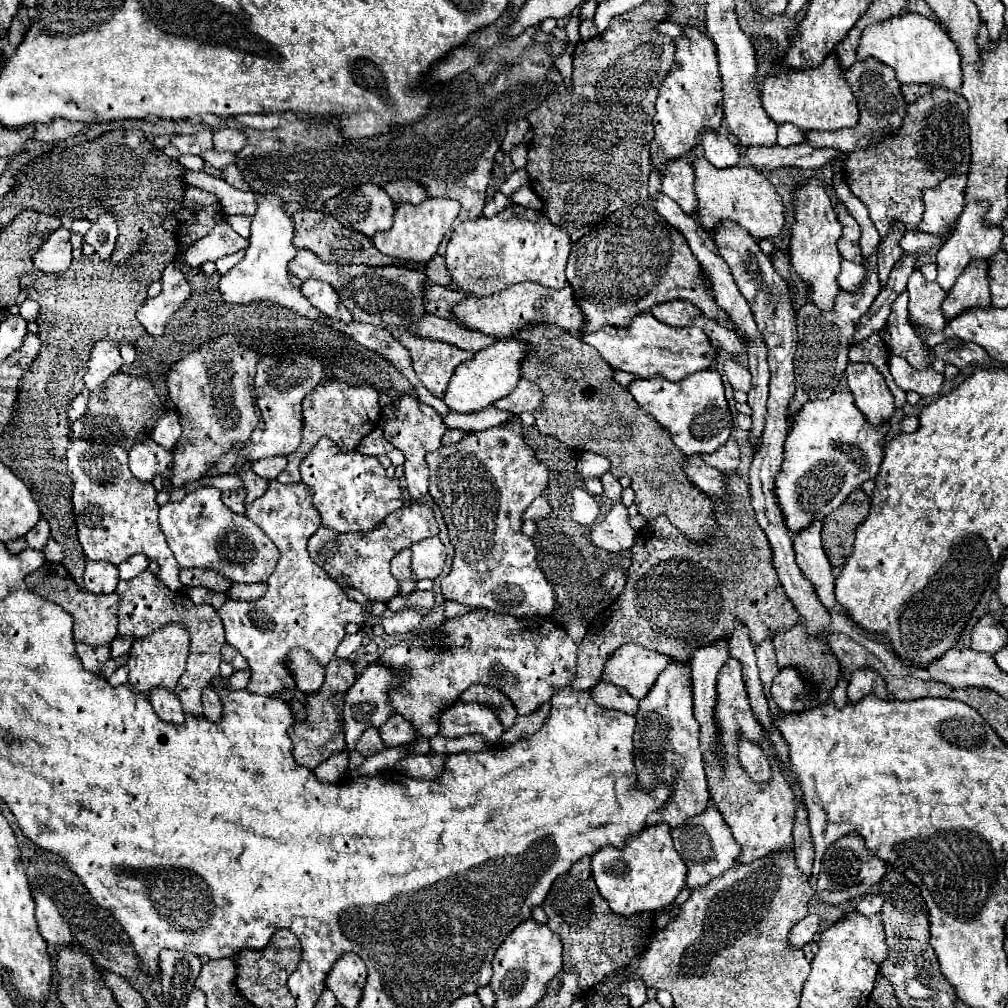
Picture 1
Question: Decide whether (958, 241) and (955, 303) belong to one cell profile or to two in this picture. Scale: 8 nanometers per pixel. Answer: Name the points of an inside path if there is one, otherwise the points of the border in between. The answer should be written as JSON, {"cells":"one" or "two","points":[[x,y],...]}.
{"cells":"two","points":[[947,293],[952,289],[960,274],[970,265],[972,260],[989,260]]}

